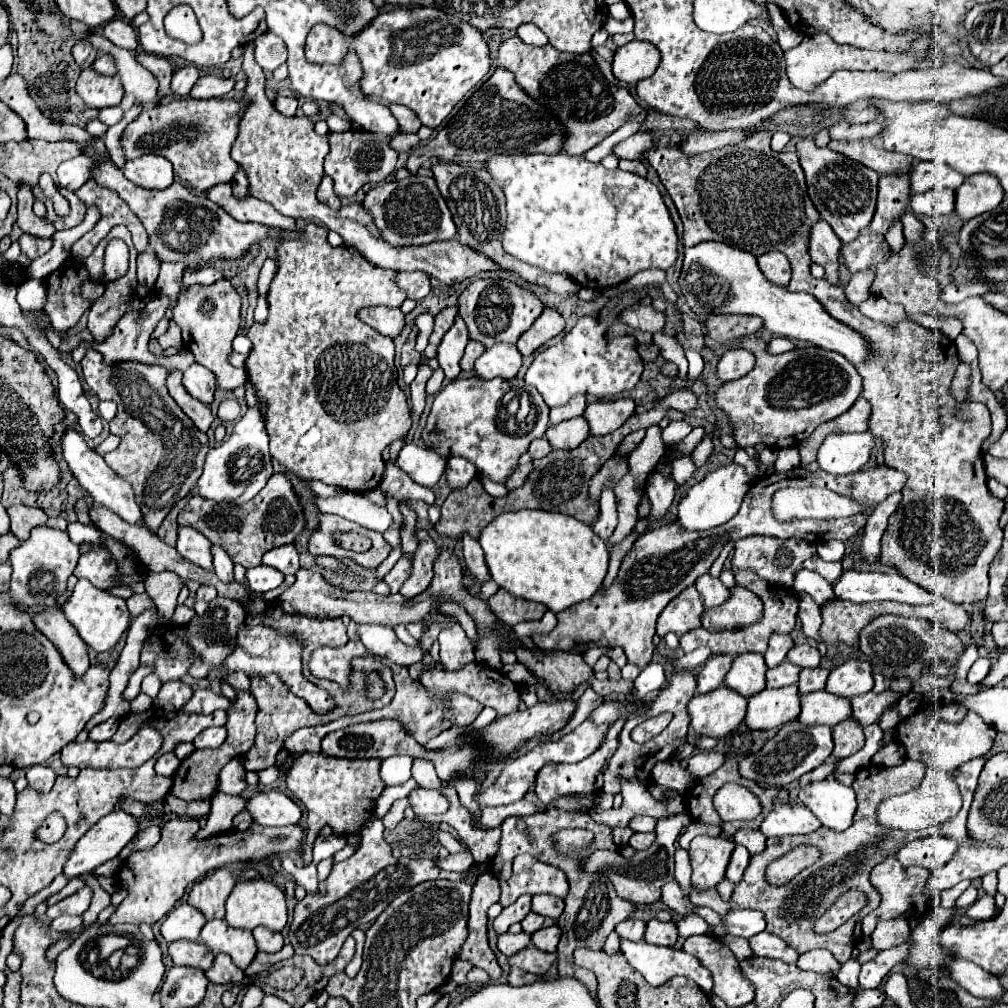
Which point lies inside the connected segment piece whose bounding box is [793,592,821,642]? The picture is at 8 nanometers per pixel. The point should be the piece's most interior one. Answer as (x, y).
(808, 610)

